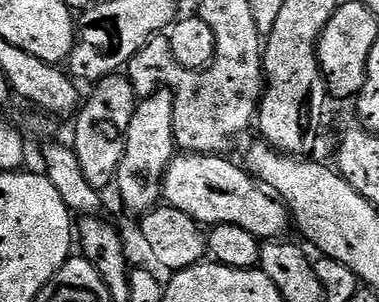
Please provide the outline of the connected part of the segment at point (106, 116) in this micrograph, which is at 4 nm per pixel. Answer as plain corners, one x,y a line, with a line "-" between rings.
117,74
95,81
92,93
87,93
82,107
75,113
76,133
72,136
70,147
78,158
78,166
82,166
82,174
86,182
97,190
111,189
116,179
116,171
122,162
122,154
126,150
130,118
134,118
134,110
138,103
138,94
127,75

